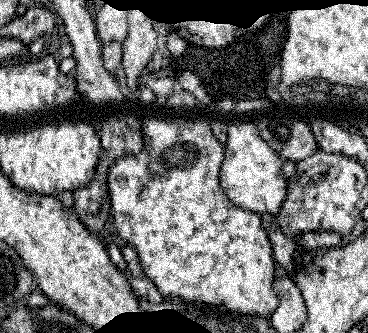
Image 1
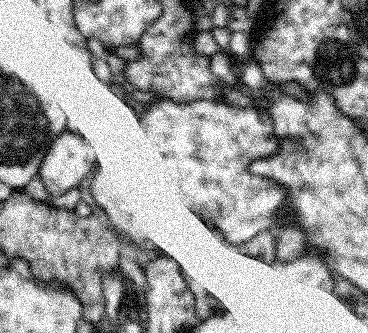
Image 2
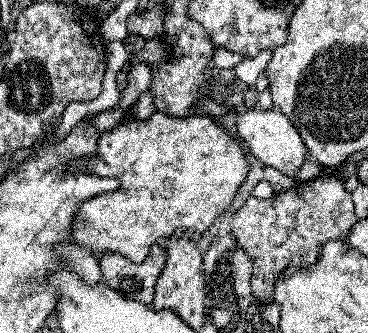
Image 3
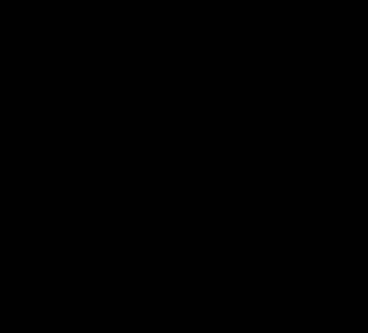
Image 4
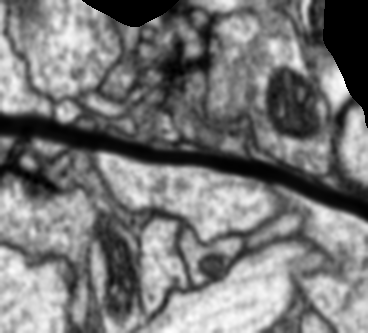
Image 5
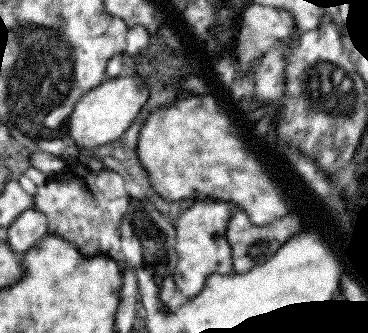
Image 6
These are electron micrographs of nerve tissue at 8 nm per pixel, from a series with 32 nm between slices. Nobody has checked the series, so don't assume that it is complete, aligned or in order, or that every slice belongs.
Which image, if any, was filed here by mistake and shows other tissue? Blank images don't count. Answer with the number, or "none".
1

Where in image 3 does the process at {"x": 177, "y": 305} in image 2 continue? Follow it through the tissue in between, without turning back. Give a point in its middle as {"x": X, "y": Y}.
{"x": 181, "y": 287}

